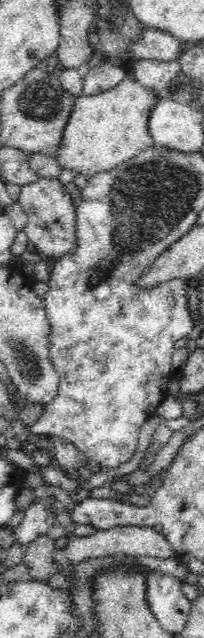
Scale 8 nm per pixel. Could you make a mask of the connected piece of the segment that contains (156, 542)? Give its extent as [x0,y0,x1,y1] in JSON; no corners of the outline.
[54,526,177,567]

